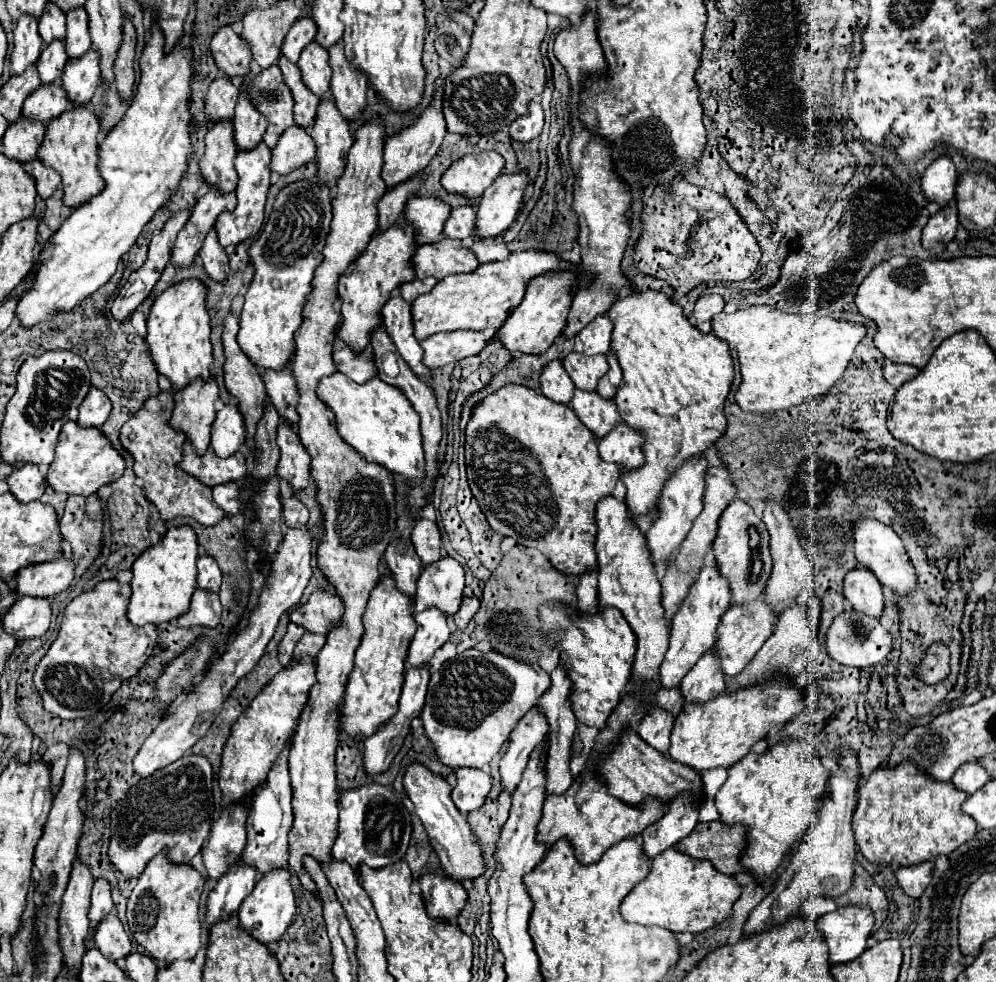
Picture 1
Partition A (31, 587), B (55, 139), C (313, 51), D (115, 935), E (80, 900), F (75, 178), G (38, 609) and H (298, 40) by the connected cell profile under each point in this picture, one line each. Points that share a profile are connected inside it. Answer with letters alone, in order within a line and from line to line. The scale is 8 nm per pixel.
A
B F
C
D
E
G
H

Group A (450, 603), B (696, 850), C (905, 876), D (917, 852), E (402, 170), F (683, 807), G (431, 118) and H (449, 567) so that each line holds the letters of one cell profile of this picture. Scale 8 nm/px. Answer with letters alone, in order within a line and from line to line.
A H
B
C
D
E G
F

